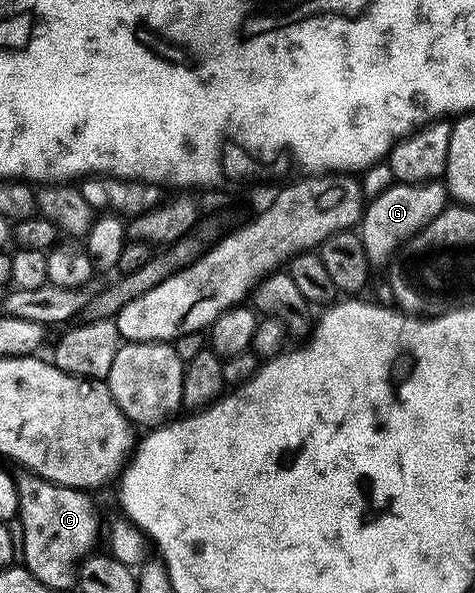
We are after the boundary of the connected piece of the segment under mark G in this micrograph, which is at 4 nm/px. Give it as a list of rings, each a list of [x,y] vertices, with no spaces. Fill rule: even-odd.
[[[428,180],[422,184],[395,182],[387,190],[372,197],[364,205],[359,223],[359,235],[363,242],[363,250],[367,250],[370,265],[384,265],[406,240],[415,233],[422,232],[435,218],[439,218],[439,214],[443,214],[443,210],[450,207],[450,204],[449,190],[441,180]]]

